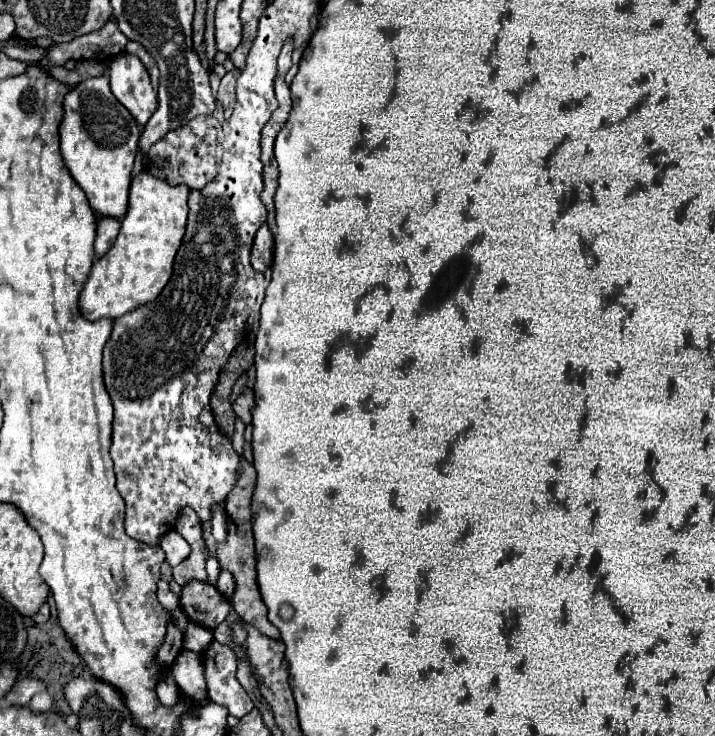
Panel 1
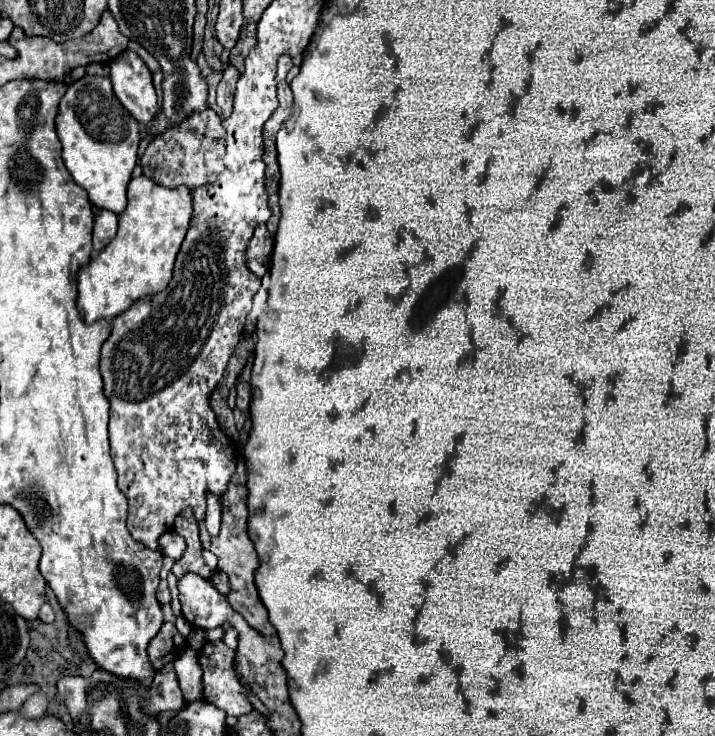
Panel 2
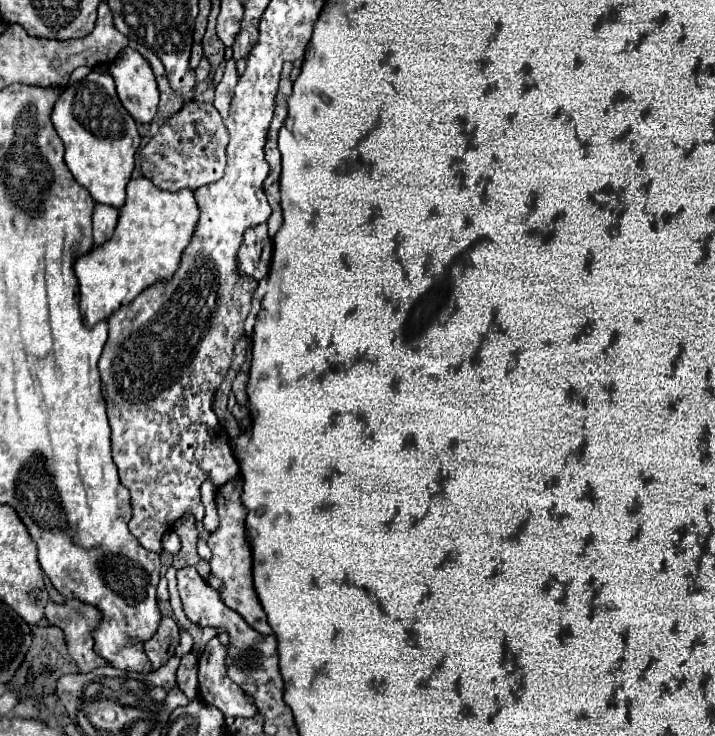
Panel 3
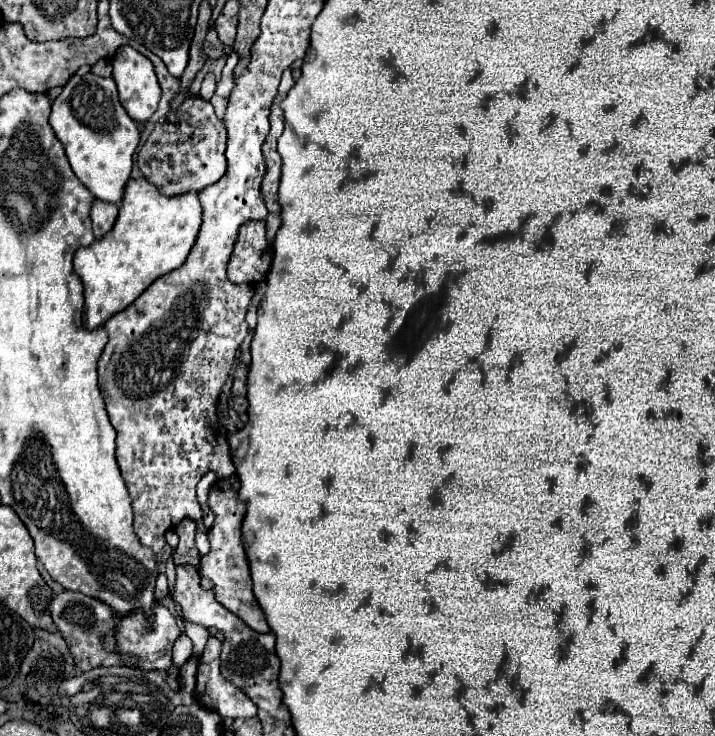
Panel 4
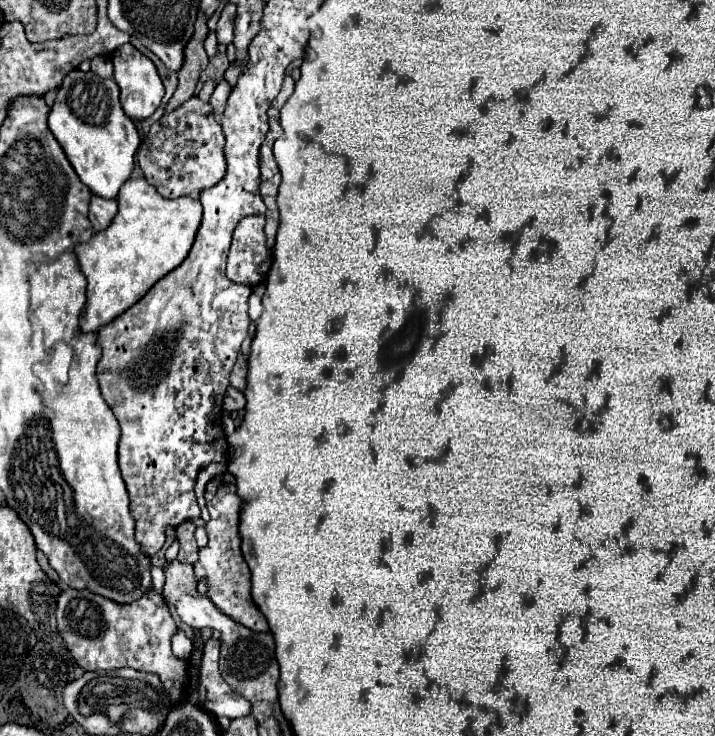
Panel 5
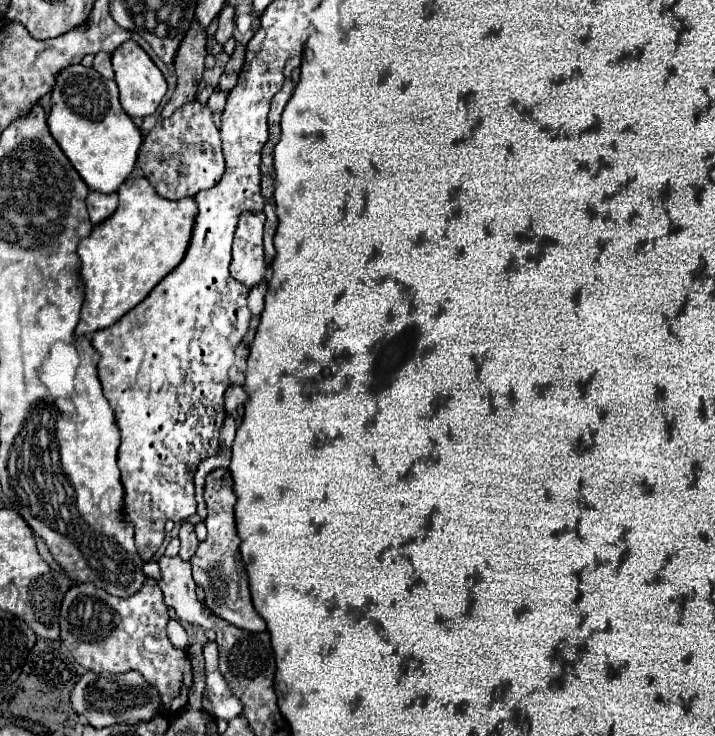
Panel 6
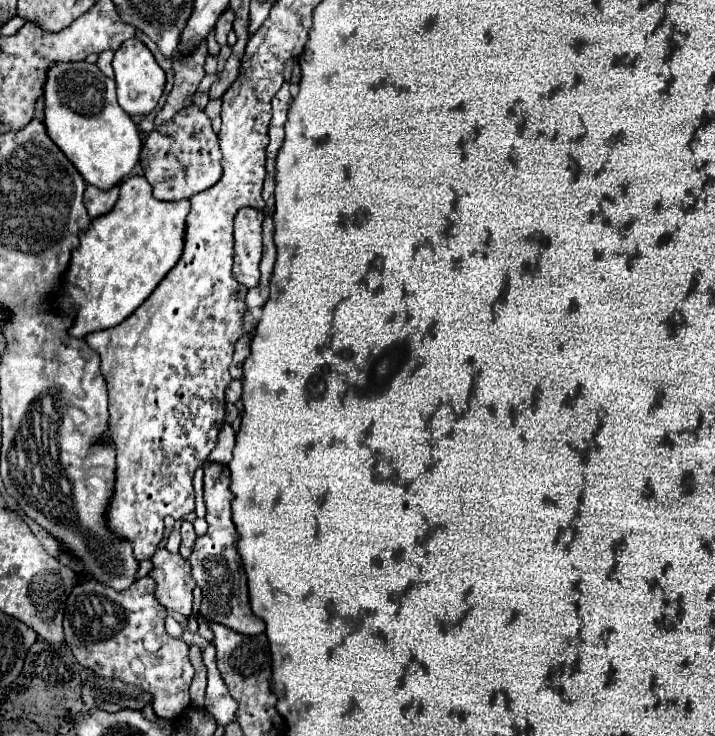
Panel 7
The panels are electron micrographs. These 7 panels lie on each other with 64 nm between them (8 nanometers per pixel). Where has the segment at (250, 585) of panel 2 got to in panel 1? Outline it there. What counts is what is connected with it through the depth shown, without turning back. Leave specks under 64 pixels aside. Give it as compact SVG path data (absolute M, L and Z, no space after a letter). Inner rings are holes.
M240 456L240 472L236 476L236 484L230 490L230 494L226 496L226 502L224 502L224 508L226 508L226 514L228 514L228 526L226 526L228 534L226 534L224 542L216 544L216 558L220 562L220 568L228 570L234 576L236 590L234 590L234 596L232 596L232 606L234 606L236 614L240 618L244 618L244 622L256 626L262 634L266 634L270 638L280 638L278 628L274 624L270 624L268 618L266 618L268 610L266 610L266 606L260 598L258 584L256 584L256 554L254 554L252 512L250 512L250 500L252 500L252 492L254 492L254 478L256 478L254 466L244 456Z

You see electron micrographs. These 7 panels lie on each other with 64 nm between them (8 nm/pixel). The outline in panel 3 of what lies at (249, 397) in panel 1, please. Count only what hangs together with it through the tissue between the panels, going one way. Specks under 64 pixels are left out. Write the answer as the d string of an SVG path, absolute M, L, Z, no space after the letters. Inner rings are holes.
M238 372L238 376L236 376L236 380L234 380L234 384L232 384L232 392L236 394L236 400L238 400L238 404L246 404L246 382L248 382L248 374L244 374L244 372Z

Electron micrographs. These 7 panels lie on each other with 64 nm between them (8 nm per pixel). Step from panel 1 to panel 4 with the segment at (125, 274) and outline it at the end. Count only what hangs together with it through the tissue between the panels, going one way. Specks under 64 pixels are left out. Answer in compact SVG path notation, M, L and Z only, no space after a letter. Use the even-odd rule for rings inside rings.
M146 178L128 180L120 202L120 212L112 230L100 240L94 240L94 244L78 248L74 254L74 271L84 282L84 328L94 330L102 326L116 312L128 308L156 278L180 268L198 236L200 222L202 222L202 206L196 194L182 194L168 198L160 194L156 186L152 186Z

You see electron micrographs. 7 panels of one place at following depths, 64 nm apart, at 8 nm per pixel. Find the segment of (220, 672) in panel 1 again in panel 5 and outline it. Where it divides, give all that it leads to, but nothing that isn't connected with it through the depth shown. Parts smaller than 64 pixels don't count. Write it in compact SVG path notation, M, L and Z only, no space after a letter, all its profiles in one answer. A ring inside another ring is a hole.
M210 638L204 644L204 656L200 668L200 708L204 708L216 718L226 716L232 720L248 716L250 704L224 682L218 670L218 652L220 652L220 642Z

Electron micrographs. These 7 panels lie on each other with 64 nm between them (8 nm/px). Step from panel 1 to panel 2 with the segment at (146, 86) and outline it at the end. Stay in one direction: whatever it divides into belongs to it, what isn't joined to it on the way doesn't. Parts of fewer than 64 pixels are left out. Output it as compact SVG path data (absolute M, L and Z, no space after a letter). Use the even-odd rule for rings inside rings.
M124 50L110 62L110 80L122 106L138 122L150 124L158 110L158 96L144 60L136 52Z

